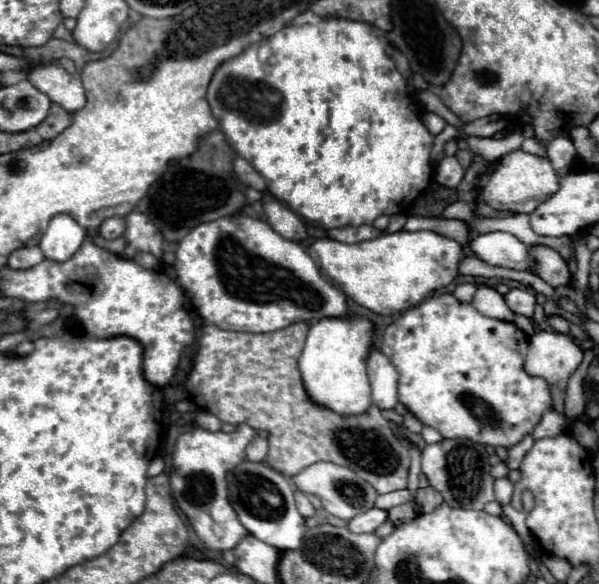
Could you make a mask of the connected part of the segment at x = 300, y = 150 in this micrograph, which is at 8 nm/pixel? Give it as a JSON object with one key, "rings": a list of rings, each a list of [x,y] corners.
{"rings":[[[327,18],[319,24],[305,24],[301,28],[287,26],[287,32],[279,32],[273,38],[262,40],[257,44],[247,46],[239,56],[223,62],[207,90],[207,102],[211,106],[213,116],[223,116],[219,120],[219,126],[229,142],[229,146],[245,158],[267,182],[269,192],[279,200],[285,202],[295,214],[299,214],[305,220],[319,222],[325,230],[339,228],[339,226],[361,226],[361,224],[373,224],[373,220],[381,214],[399,214],[405,210],[409,202],[413,202],[431,180],[431,166],[429,166],[429,154],[433,148],[433,136],[421,122],[421,110],[417,112],[415,106],[405,106],[405,88],[407,82],[399,74],[399,82],[395,84],[395,62],[385,54],[381,38],[377,38],[370,24],[345,20],[345,18]]]}

